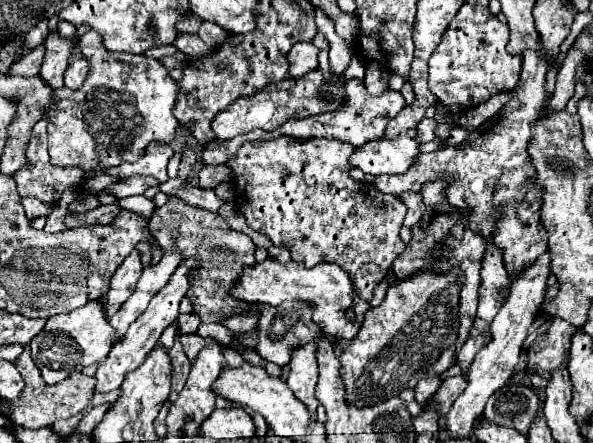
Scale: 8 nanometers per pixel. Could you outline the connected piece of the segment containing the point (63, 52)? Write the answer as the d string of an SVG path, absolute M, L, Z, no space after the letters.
M48 34L46 38L46 56L42 62L40 78L52 88L62 88L62 76L68 66L70 50L76 46L76 40L66 40L60 34Z

